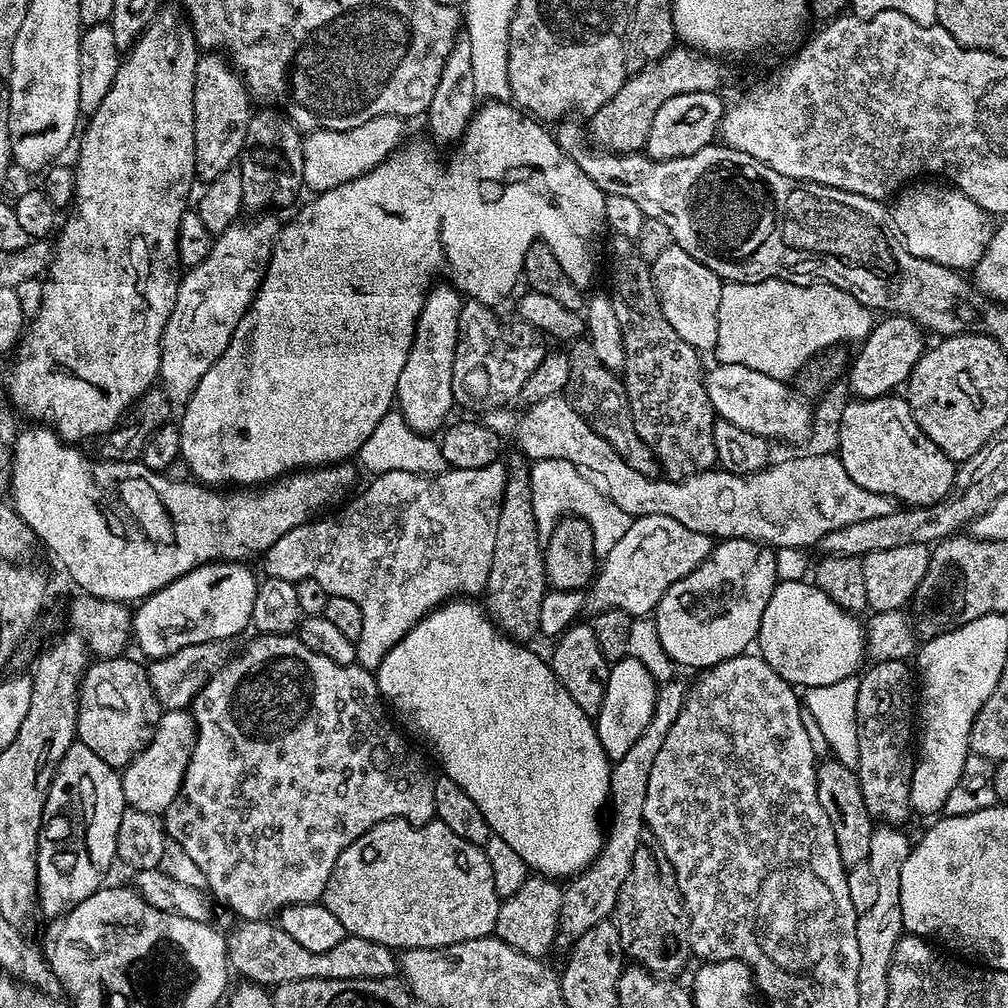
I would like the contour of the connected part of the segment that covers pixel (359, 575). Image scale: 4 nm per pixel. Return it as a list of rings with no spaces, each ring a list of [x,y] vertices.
[[[500,462],[490,466],[482,466],[478,470],[448,468],[443,472],[436,473],[435,476],[419,476],[418,474],[410,474],[400,470],[390,471],[381,476],[372,476],[370,480],[372,485],[361,496],[359,494],[353,495],[339,509],[341,512],[337,516],[324,514],[319,518],[309,520],[307,524],[300,524],[286,534],[282,534],[282,538],[278,538],[278,542],[274,542],[274,546],[270,546],[267,552],[263,553],[262,561],[264,560],[265,573],[274,578],[282,578],[293,582],[314,578],[314,582],[319,582],[322,590],[326,590],[329,596],[350,598],[350,602],[354,602],[358,606],[358,610],[362,610],[362,638],[355,640],[356,663],[362,668],[375,670],[380,667],[382,658],[386,658],[386,654],[390,654],[390,650],[394,646],[398,646],[398,642],[402,642],[402,638],[406,638],[408,631],[422,617],[430,615],[434,609],[439,608],[441,604],[453,598],[459,596],[476,598],[483,593],[486,586],[486,578],[490,574],[490,562],[494,558],[494,534],[496,533],[496,523],[500,513],[500,503],[504,497],[505,479],[506,468]]]

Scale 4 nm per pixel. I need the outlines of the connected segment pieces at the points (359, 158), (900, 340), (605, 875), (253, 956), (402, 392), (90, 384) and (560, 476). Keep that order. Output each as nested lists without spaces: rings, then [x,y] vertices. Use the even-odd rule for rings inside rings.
[[[379,116],[370,118],[370,122],[362,122],[362,126],[354,126],[350,130],[318,128],[309,131],[304,136],[302,150],[304,188],[312,191],[312,194],[319,194],[334,190],[334,186],[342,186],[374,170],[405,143],[404,124],[405,121],[398,116]]]
[[[888,314],[873,327],[872,333],[859,345],[860,353],[850,360],[846,381],[852,387],[851,395],[862,400],[873,400],[897,391],[926,351],[925,333],[909,316]],[[924,335],[924,336],[923,336]],[[852,364],[852,368],[851,368]]]
[[[682,681],[661,683],[654,702],[654,714],[646,730],[642,730],[642,738],[638,738],[638,742],[630,746],[630,751],[623,758],[618,758],[612,764],[604,845],[600,847],[596,859],[583,872],[567,881],[560,911],[558,936],[561,941],[575,942],[579,936],[586,934],[586,930],[598,926],[598,922],[609,919],[615,913],[618,890],[622,890],[622,882],[626,882],[626,874],[630,874],[630,866],[634,866],[634,850],[638,850],[646,834],[644,807],[646,786],[650,783],[650,770],[654,766],[658,750],[662,748],[662,742],[666,740],[666,734],[670,734],[670,726],[674,726],[674,718],[678,718],[682,710],[685,695],[686,684]]]
[[[243,920],[226,936],[229,967],[245,981],[274,988],[290,981],[310,978],[384,978],[395,977],[399,961],[395,951],[366,938],[345,935],[333,949],[323,953],[303,949],[277,923],[268,920]]]
[[[433,283],[424,299],[422,314],[418,314],[410,354],[406,354],[406,366],[402,366],[402,374],[398,378],[395,399],[398,411],[404,415],[410,430],[423,436],[439,433],[449,419],[448,411],[454,408],[452,371],[458,342],[458,314],[462,314],[463,305],[461,293],[451,284]]]
[[[161,11],[152,21],[152,25],[132,43],[131,48],[127,49],[118,66],[118,74],[114,74],[110,91],[106,93],[106,98],[102,98],[102,106],[98,106],[98,110],[94,110],[87,117],[88,125],[86,125],[87,120],[83,125],[82,135],[79,137],[80,153],[76,156],[76,164],[74,163],[76,174],[74,207],[67,213],[68,221],[65,224],[63,221],[55,237],[52,263],[48,266],[46,279],[42,284],[40,309],[36,316],[31,317],[24,335],[20,337],[19,345],[14,352],[16,361],[8,372],[6,396],[12,408],[21,417],[29,416],[32,419],[29,421],[51,426],[65,442],[80,442],[76,440],[84,440],[87,436],[99,437],[101,434],[111,432],[123,421],[128,409],[139,400],[141,394],[157,383],[160,375],[160,339],[170,318],[170,310],[174,310],[174,302],[182,279],[178,271],[180,223],[184,213],[190,208],[188,195],[192,192],[192,180],[197,179],[194,158],[194,66],[198,45],[191,24],[187,19],[182,18],[179,11],[176,12]]]
[[[538,460],[531,465],[532,474],[532,505],[536,529],[540,534],[551,533],[552,529],[560,523],[561,519],[569,514],[586,520],[592,531],[596,543],[597,553],[608,552],[616,542],[626,534],[632,525],[633,517],[627,516],[614,502],[610,502],[570,462],[565,460]]]

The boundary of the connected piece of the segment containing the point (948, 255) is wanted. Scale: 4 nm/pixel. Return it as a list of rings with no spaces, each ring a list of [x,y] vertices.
[[[912,182],[901,187],[891,201],[890,223],[896,235],[906,250],[918,258],[957,270],[975,269],[994,231],[989,213],[980,208],[978,202],[962,194],[962,190],[947,182],[920,183],[924,182]]]

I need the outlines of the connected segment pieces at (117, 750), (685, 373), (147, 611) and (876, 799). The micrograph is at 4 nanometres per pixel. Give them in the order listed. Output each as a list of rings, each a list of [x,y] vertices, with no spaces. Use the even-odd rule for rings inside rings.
[[[121,654],[89,663],[87,672],[80,680],[80,705],[76,719],[77,741],[94,750],[102,762],[117,770],[123,770],[136,757],[150,721],[159,720],[162,711],[159,702],[153,697],[145,669],[139,668],[126,657]]]
[[[613,235],[611,240],[612,257],[609,260],[607,257],[606,260],[606,272],[608,268],[608,288],[606,288],[606,295],[610,298],[610,302],[614,306],[614,314],[618,318],[618,327],[622,330],[622,350],[624,351],[624,371],[622,373],[622,379],[624,389],[628,395],[628,401],[630,402],[630,414],[634,418],[634,430],[638,430],[638,438],[642,438],[642,442],[646,442],[646,446],[650,446],[650,450],[656,455],[657,462],[660,463],[661,473],[667,479],[685,480],[686,478],[697,476],[703,472],[711,472],[717,467],[716,450],[714,448],[714,426],[716,425],[718,417],[713,412],[710,395],[707,394],[706,386],[704,385],[702,369],[700,370],[701,353],[697,352],[696,349],[689,346],[686,342],[682,342],[682,338],[678,335],[678,330],[674,330],[674,326],[670,326],[670,322],[666,322],[666,314],[662,314],[662,306],[656,293],[650,264],[643,260],[636,249],[635,240],[617,235]]]
[[[218,560],[215,564],[203,564],[190,570],[182,578],[170,582],[153,596],[139,601],[132,617],[132,636],[134,644],[148,655],[149,661],[164,659],[182,647],[196,643],[228,642],[232,632],[240,628],[240,624],[247,625],[250,620],[250,609],[254,606],[254,594],[258,576],[243,563],[234,560]]]
[[[882,660],[871,665],[865,676],[859,677],[858,698],[856,699],[856,733],[858,734],[858,762],[855,766],[856,777],[862,786],[862,798],[866,802],[866,810],[872,816],[873,821],[891,824],[893,826],[903,825],[903,820],[910,816],[912,803],[910,802],[910,782],[912,781],[912,765],[914,763],[914,672],[911,667],[902,660]]]

